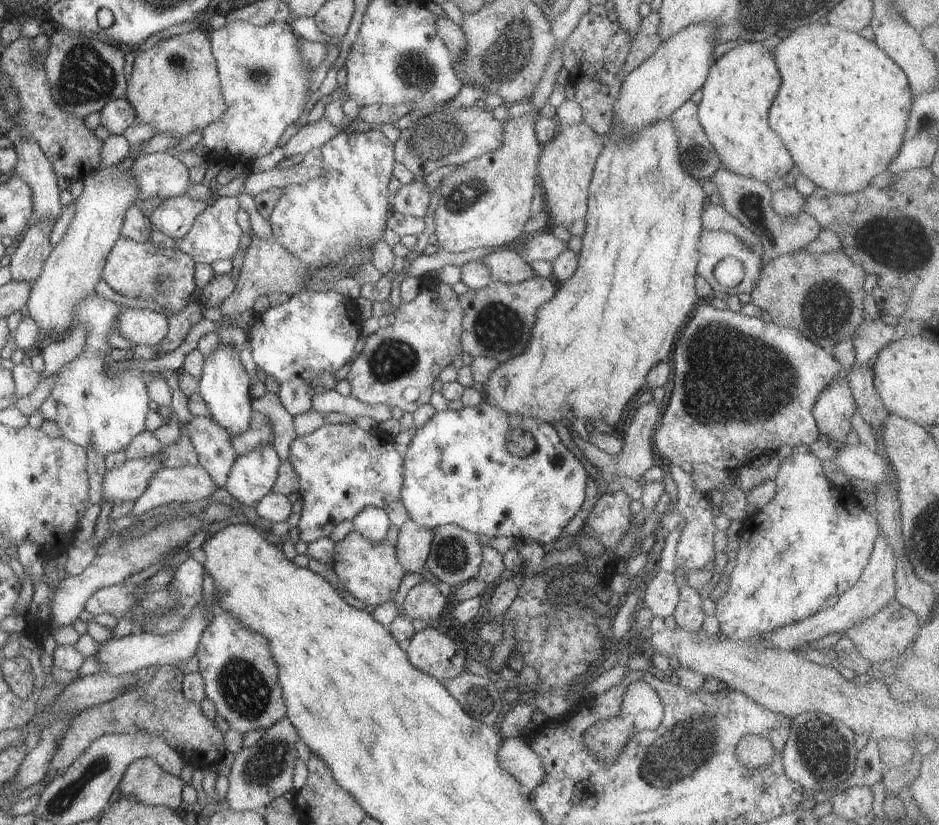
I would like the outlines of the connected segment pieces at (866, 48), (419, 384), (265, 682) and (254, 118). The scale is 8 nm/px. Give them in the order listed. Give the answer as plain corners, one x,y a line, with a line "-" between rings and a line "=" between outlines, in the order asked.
816,22
783,34
782,42
773,50
773,55
775,56
775,63
780,71
782,82
778,89
778,94
775,96
776,100
773,100
772,108
770,108
768,124
789,150
796,168
800,170
800,174
812,180
816,187
833,193
848,194
864,190
872,182
872,178
876,178
878,174
884,174
884,172
888,171
891,162
899,155
900,147
905,139
907,120
909,119
914,99
906,74
889,57
889,54
886,54
884,49
881,49
874,41
868,40
858,33
838,28
830,24
830,22
824,24
824,26
820,22
=
421,289
420,294
409,303
400,303
395,312
396,320
389,327
380,327
368,336
364,348
358,357
350,362
343,372
343,377
351,386
351,395
370,406
388,405
400,408
404,412
414,412
419,406
426,404
432,396
432,384
437,376
451,364
456,354
461,352
461,336
463,333
462,312
445,312
444,305
436,294
436,289
=
218,610
216,617
202,633
196,656
199,660
198,672
203,678
205,698
214,704
217,714
228,722
230,729
238,730
243,735
250,732
259,735
262,729
270,728
276,721
285,717
287,708
277,679
277,666
270,656
268,641
261,634
242,626
239,620
226,611
=
232,21
227,22
222,30
209,32
227,108
219,121
212,121
203,130
200,144
210,152
207,158
212,162
225,162
226,166
241,162
244,165
245,162
254,161
272,152
278,146
284,130
300,118
307,99
310,98
308,93
312,83
312,71
301,54
300,38
294,34
292,25
288,22
257,27
246,21

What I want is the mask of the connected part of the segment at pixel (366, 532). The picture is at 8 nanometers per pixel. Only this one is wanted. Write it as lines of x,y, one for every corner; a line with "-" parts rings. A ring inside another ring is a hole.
367,506
353,518
352,529
372,542
386,539
391,522
384,508

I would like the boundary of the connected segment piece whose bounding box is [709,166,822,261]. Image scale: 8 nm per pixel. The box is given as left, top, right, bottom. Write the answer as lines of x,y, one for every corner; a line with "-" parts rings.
721,166
709,180
715,182
716,191
722,196
722,206
750,230
751,237
757,237
758,250
764,261
800,253
821,233
821,224
810,213
787,217
776,213
771,203
773,192
758,179
737,175

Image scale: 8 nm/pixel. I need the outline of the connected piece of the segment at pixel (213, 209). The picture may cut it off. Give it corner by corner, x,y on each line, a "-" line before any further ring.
216,196
214,202
195,218
190,232
184,238
174,240
176,248
191,256
195,263
212,264
219,260
232,259
240,248
240,237
243,234
236,221
236,212
240,207
237,196

